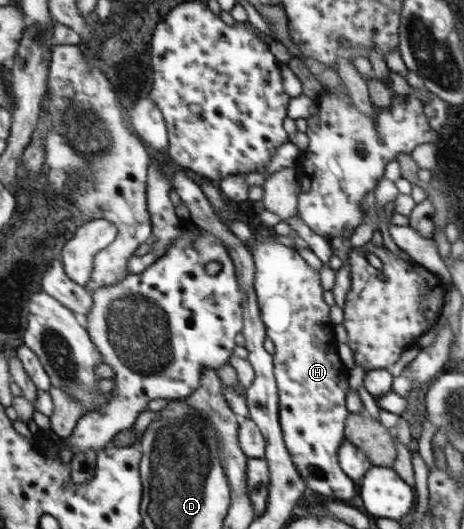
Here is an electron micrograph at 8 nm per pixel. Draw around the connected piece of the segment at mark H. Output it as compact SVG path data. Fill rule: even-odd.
M268 237L268 239L270 240L264 240L263 242L253 241L249 247L249 252L251 253L255 267L253 288L255 296L257 297L257 306L259 307L261 320L265 327L265 337L269 337L273 343L273 352L270 355L273 360L273 377L278 395L277 412L280 433L287 452L290 455L290 459L296 467L296 471L303 479L304 486L317 495L332 497L332 499L344 499L344 503L346 503L348 499L352 499L352 497L356 495L356 493L354 493L354 483L352 483L352 479L348 479L347 474L343 472L338 462L338 449L340 445L342 445L342 441L346 438L344 429L346 428L348 413L345 408L345 396L346 390L348 390L348 383L346 383L348 371L346 371L346 367L340 363L340 359L338 359L338 355L336 355L336 343L334 343L334 335L332 335L332 323L330 323L330 319L328 319L328 305L322 301L322 287L320 287L320 283L318 283L318 275L316 275L316 272L309 265L306 265L306 262L301 257L298 257L296 251L292 251L292 249L288 249L288 247L284 247L284 245L272 243L271 237Z

